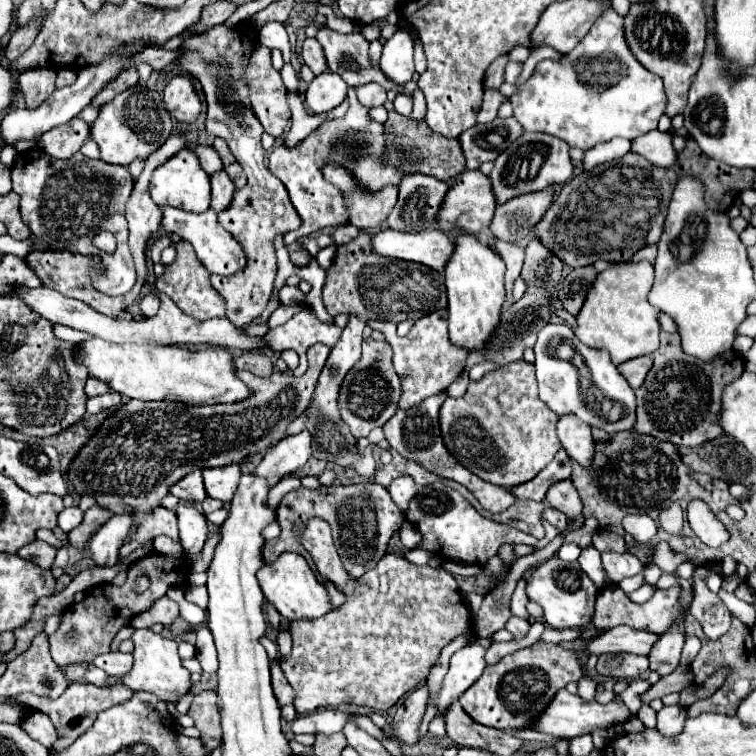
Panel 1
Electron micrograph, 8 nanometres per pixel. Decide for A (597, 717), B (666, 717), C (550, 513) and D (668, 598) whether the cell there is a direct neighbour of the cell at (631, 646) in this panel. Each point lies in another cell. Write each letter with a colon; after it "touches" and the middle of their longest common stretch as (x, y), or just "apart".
A: apart
B: apart
C: apart
D: touches (631, 627)

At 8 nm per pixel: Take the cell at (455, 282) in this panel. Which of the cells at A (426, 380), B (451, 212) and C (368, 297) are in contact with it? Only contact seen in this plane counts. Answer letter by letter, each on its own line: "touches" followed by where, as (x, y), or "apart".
A: touches (449, 336)
B: touches (466, 231)
C: touches (445, 289)

